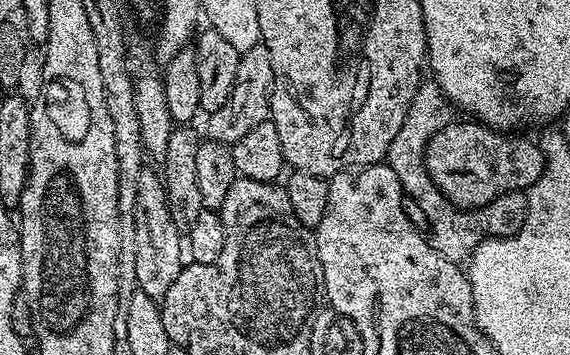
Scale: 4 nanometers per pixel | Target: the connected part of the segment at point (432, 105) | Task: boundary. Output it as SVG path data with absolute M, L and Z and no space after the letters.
M433 79L420 80L413 95L413 103L409 103L405 123L401 123L401 131L393 135L393 143L389 143L385 164L393 167L393 175L397 175L406 200L423 212L423 217L431 228L429 240L433 248L441 255L445 255L445 259L463 263L488 237L511 237L517 231L521 231L527 214L527 194L523 191L512 191L476 209L461 209L458 205L454 205L439 190L437 183L433 183L425 163L425 151L429 139L433 139L433 135L441 131L441 127L445 127L452 119L453 106L438 83Z

